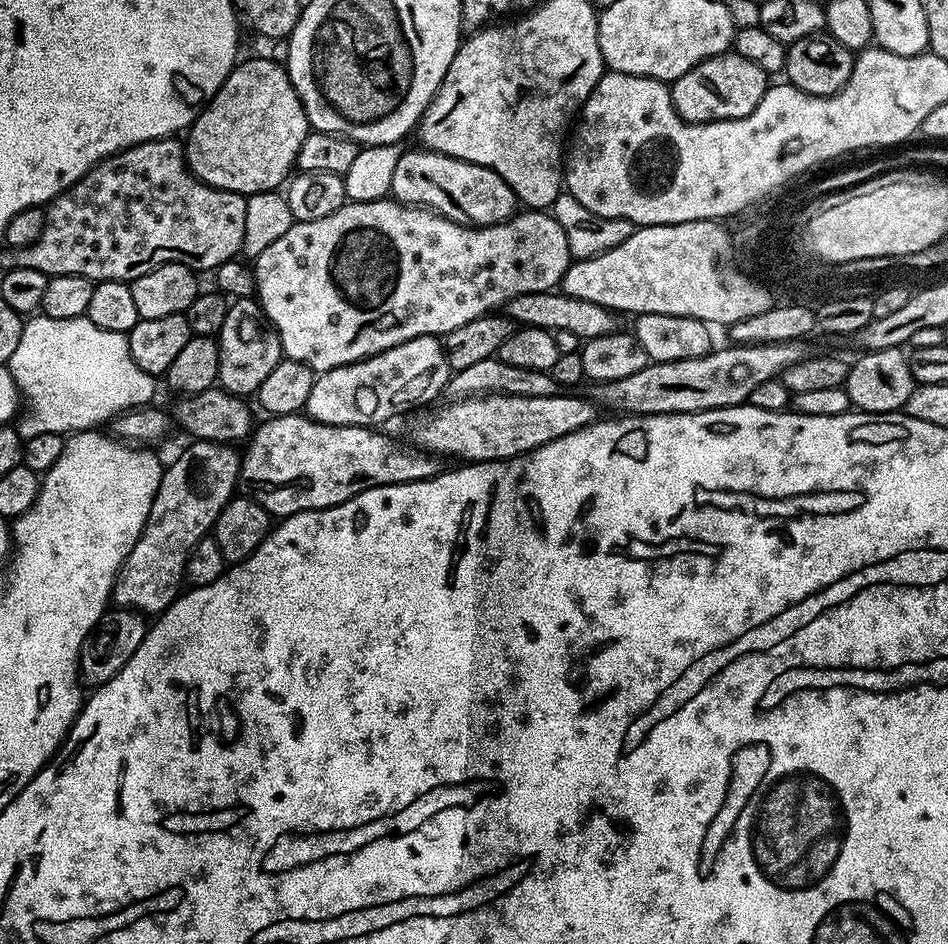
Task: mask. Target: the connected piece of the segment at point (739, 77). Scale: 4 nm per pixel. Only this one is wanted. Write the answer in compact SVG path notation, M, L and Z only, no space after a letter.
M729 50L723 56L711 56L708 60L698 62L686 74L671 81L672 101L676 107L676 113L684 120L692 124L705 124L711 120L733 120L750 114L758 106L760 99L764 97L764 91L770 87L769 73L762 70L762 66L754 66L754 62L746 62L746 58L736 55Z

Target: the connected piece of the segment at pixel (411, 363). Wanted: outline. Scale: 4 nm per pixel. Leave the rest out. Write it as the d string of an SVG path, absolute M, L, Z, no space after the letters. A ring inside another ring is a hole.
M434 336L410 338L410 342L402 342L398 346L390 346L390 350L382 350L365 360L359 360L346 366L338 366L329 372L321 372L315 377L313 389L305 402L303 411L312 420L330 426L384 426L391 416L400 416L411 410L415 404L431 405L439 392L447 389L452 378L452 369L448 367L448 359L444 354L443 343Z

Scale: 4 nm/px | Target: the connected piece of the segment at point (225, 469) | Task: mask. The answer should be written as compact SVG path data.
M193 439L191 441L192 445L189 448L184 448L176 456L176 461L171 465L170 463L165 467L164 476L160 479L160 485L158 486L158 494L154 498L154 502L150 506L150 514L146 518L146 526L142 530L142 534L138 538L138 542L134 546L134 550L130 550L130 554L126 559L124 559L124 565L120 568L120 575L116 578L116 584L112 588L112 598L111 603L115 605L116 608L130 608L134 612L141 614L159 614L165 612L165 610L175 602L176 597L181 595L182 587L185 583L184 578L184 567L188 561L188 553L191 552L192 548L198 544L203 536L209 535L212 528L216 524L216 519L218 514L222 512L226 505L232 501L232 497L238 488L238 481L240 480L240 461L242 459L241 453L239 451L235 452L237 449L230 444L219 444L213 440L197 440Z

